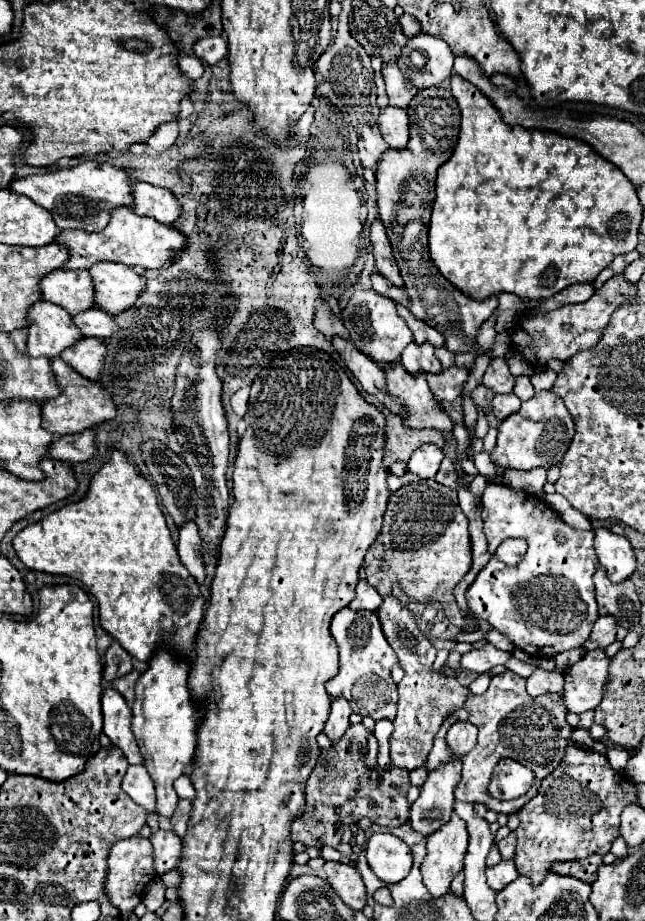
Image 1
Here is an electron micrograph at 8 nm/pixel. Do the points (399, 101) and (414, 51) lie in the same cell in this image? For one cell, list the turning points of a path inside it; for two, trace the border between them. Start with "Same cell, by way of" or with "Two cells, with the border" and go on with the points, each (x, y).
Two cells, with the border (396, 61), (401, 72), (418, 91)

